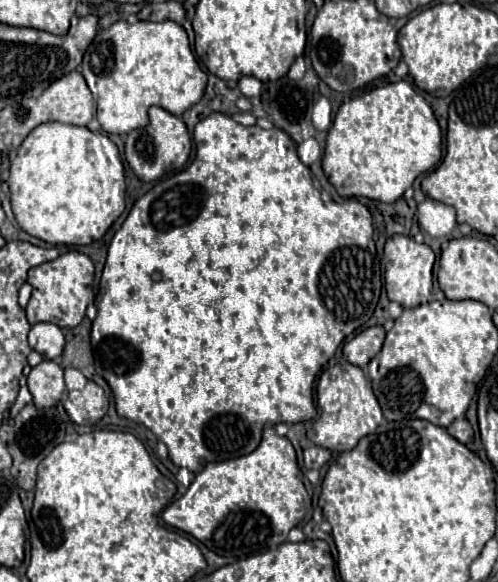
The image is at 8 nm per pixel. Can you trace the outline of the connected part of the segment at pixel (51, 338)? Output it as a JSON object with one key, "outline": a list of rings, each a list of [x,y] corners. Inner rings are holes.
{"outline":[[[37,323],[29,331],[29,345],[45,359],[55,359],[63,353],[65,337],[53,323]]]}

